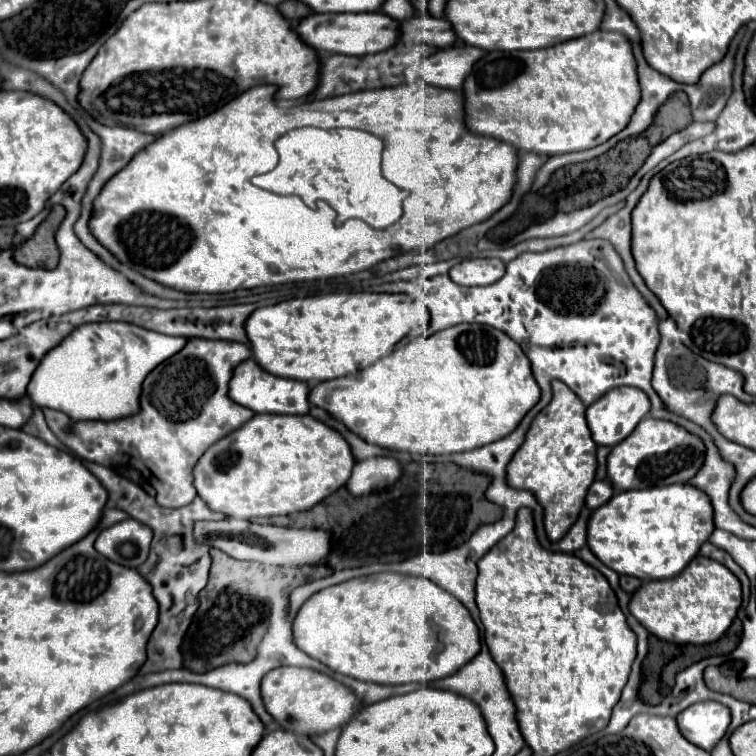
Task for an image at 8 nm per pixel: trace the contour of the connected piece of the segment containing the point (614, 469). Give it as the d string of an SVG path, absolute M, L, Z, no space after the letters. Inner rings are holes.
M644 417L636 427L636 433L616 445L606 461L608 481L614 491L630 491L630 489L648 489L648 487L664 487L672 483L686 483L696 475L704 461L704 445L696 435L690 435L682 427L670 421L656 421L652 417Z

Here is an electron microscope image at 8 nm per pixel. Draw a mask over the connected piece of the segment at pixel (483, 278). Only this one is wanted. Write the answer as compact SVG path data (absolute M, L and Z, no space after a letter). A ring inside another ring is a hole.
M466 259L450 269L450 279L466 287L490 285L496 283L504 271L506 265L500 259Z

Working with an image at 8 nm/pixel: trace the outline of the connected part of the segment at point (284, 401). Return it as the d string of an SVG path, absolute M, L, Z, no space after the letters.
M254 359L240 363L230 381L230 399L242 407L252 409L254 413L282 413L282 415L306 415L310 411L308 403L308 385L296 379L284 379L266 373Z

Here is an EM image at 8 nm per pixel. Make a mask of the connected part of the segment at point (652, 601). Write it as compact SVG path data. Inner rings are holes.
M694 557L682 573L672 579L648 581L630 599L628 609L652 635L670 643L706 645L718 641L730 627L742 603L740 581L718 561Z

